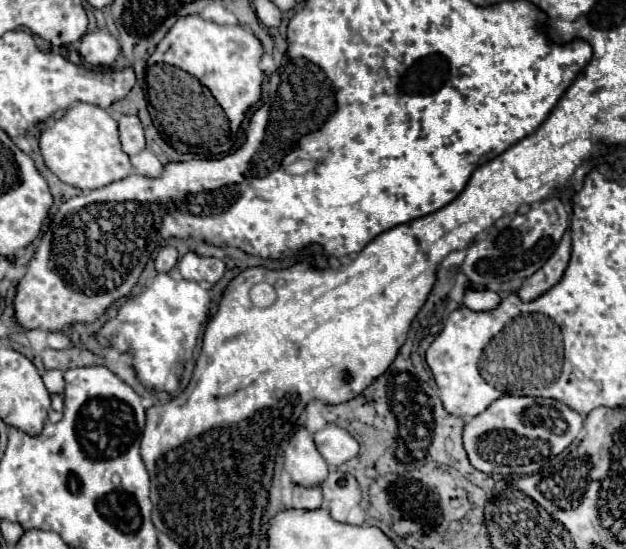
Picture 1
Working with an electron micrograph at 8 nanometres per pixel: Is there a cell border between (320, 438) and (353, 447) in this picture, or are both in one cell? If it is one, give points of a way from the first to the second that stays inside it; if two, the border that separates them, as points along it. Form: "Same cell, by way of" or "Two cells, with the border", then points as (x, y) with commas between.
Same cell, by way of (322, 437)

